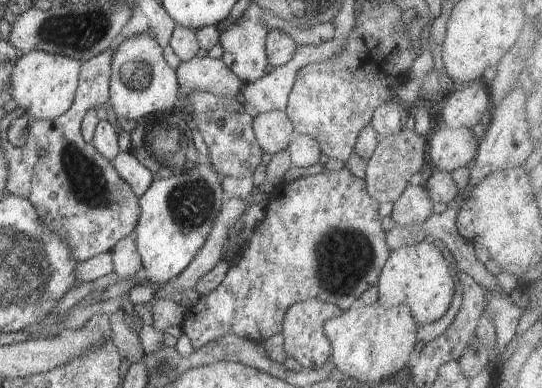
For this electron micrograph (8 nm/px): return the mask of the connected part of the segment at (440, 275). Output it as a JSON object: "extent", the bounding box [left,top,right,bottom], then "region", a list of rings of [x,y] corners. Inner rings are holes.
{"extent":[376,240,455,327],"region":[[[420,240],[392,250],[378,279],[376,303],[381,309],[407,305],[418,327],[433,323],[441,319],[449,309],[449,303],[455,293],[455,281],[449,270],[450,265],[447,259],[433,242],[427,243]]]}

